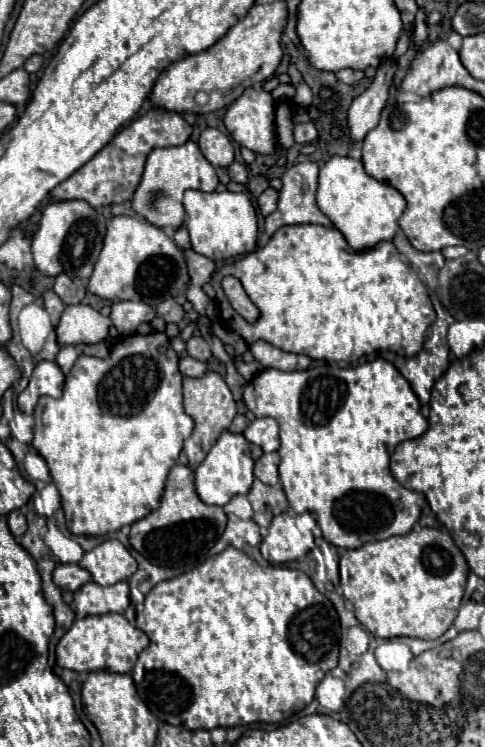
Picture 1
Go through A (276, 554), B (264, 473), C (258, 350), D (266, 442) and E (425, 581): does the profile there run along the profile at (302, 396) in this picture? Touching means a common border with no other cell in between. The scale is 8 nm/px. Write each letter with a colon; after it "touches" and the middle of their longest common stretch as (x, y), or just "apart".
A: touches (306, 511)
B: touches (277, 467)
C: touches (287, 370)
D: touches (278, 428)
E: touches (379, 539)

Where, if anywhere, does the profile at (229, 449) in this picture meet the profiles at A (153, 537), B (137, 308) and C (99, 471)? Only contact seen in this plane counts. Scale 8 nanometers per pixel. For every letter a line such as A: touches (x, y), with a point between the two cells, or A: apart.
A: touches (198, 494)
B: apart
C: apart

